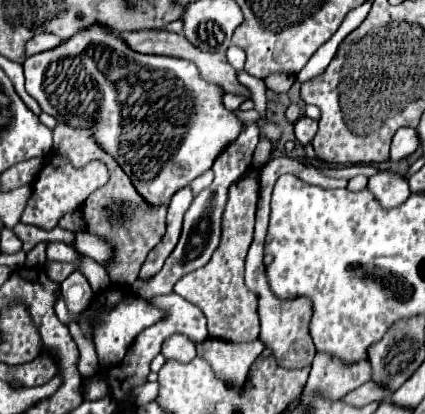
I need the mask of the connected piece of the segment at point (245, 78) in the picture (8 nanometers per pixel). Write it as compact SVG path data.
M242 68L236 70L236 78L242 86L246 86L250 92L252 92L252 100L256 104L256 110L260 114L266 114L266 84L264 80L258 80L258 78L250 78Z

